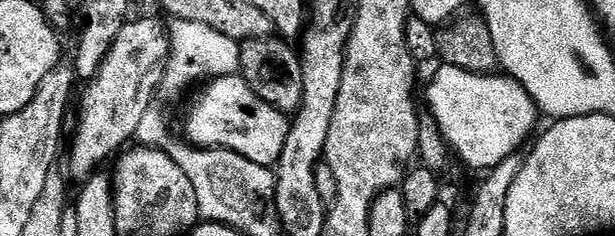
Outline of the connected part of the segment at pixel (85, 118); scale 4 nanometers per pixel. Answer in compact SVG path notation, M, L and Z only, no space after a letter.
M136 18L126 22L123 32L115 36L115 44L111 44L99 72L84 87L67 169L74 183L85 182L98 173L107 158L128 147L137 137L139 120L154 105L153 93L158 93L169 59L169 31L157 18Z

